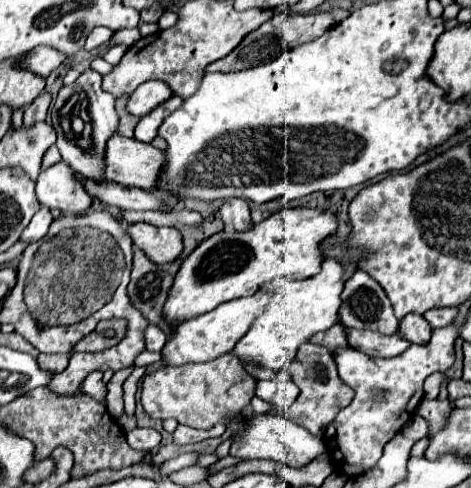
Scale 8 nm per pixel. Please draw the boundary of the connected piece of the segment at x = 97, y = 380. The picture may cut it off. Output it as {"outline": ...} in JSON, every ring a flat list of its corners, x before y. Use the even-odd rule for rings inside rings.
{"outline":[[93,371,91,375,87,375,87,379,83,379,81,391,83,391,83,393,87,393,87,395,93,395,95,399,105,401,107,389,105,389,105,383,101,381,101,377,103,377,103,373,101,373,101,371]]}

